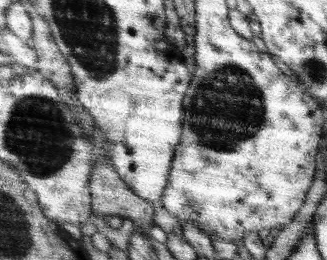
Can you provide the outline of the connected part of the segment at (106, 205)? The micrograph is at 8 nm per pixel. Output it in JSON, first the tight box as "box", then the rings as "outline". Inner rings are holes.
{"box":[91,157,156,229],"outline":[[[101,157],[92,167],[91,173],[92,214],[107,224],[110,216],[132,220],[136,227],[147,229],[155,225],[153,217],[156,203],[142,199],[132,192],[110,162]]]}

